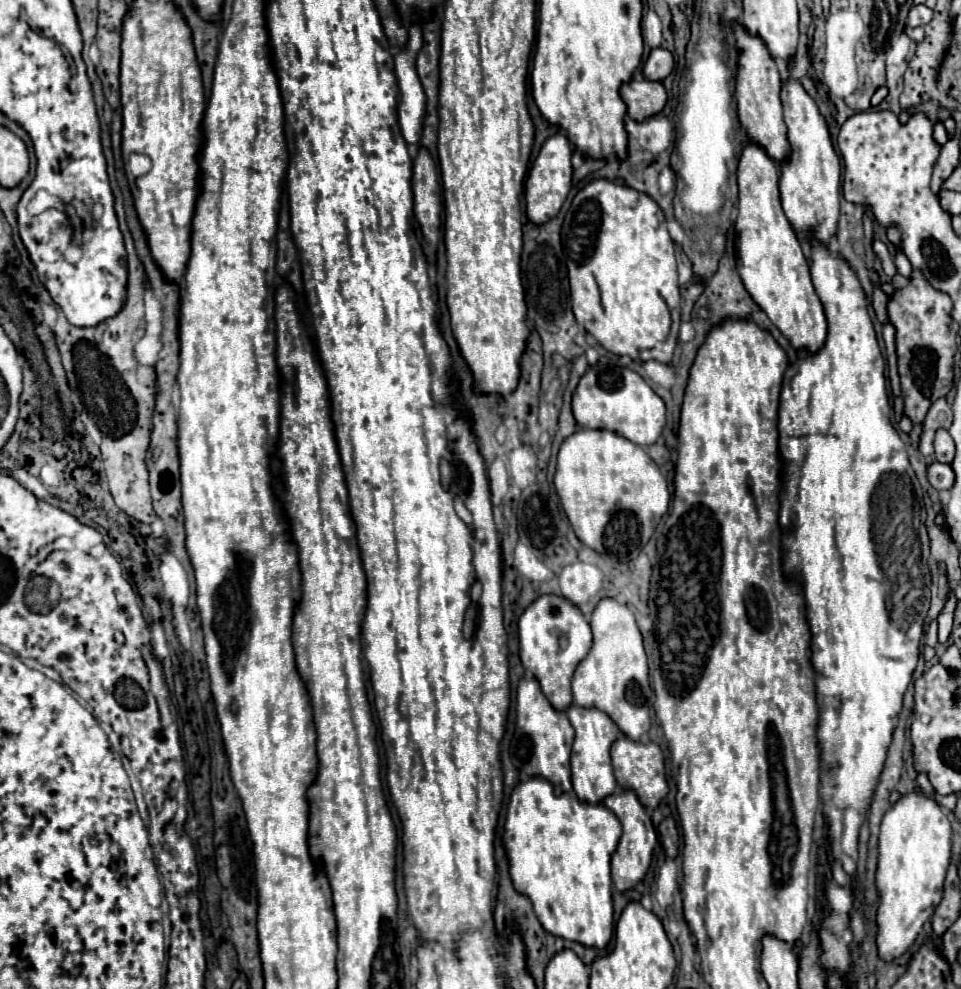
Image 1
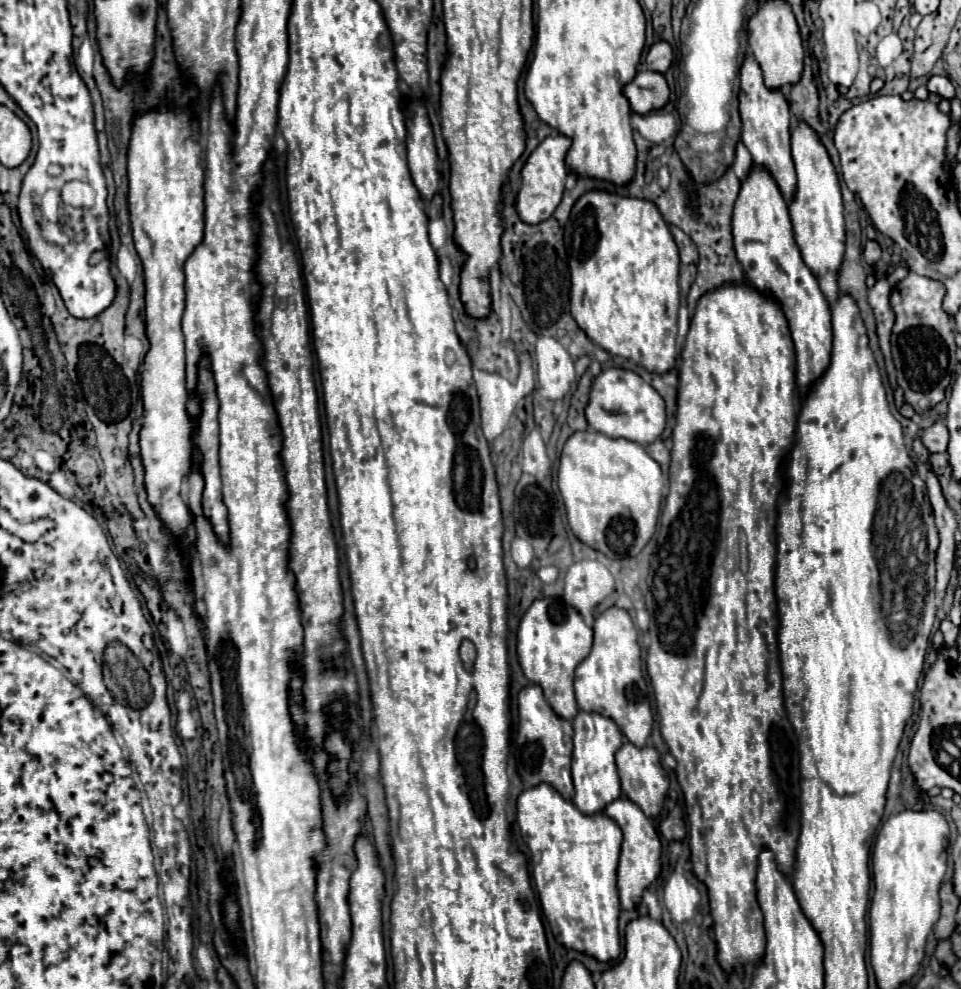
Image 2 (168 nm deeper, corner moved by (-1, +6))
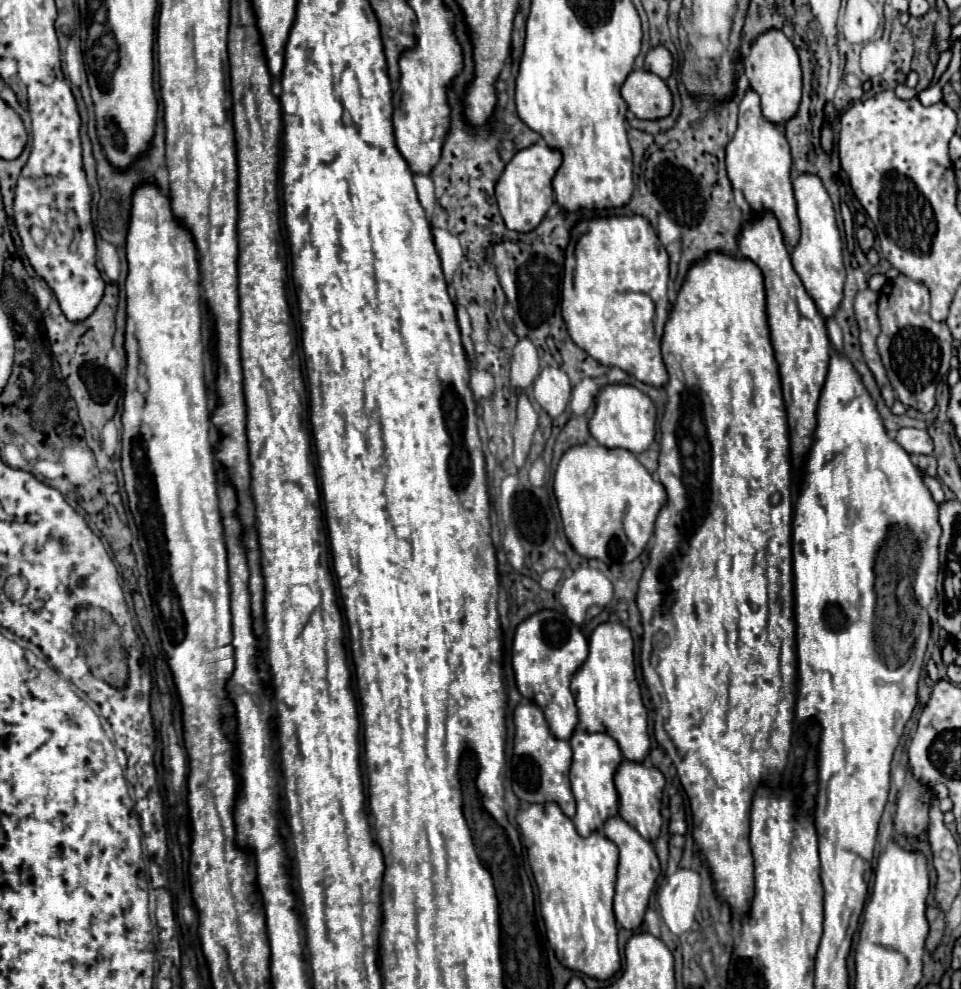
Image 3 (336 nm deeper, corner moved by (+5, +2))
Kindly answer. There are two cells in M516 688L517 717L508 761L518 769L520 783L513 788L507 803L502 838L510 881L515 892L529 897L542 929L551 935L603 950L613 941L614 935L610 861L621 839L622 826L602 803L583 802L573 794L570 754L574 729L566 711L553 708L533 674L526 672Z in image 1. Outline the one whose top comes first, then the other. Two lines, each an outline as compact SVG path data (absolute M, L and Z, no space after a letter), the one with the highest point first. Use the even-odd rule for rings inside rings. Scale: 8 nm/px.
M528 672L519 680L516 701L515 734L511 740L508 761L518 769L520 781L541 776L554 786L556 795L574 793L571 783L570 754L574 742L574 729L566 711L555 710L545 697L537 678Z
M531 776L516 784L507 803L503 830L503 848L509 865L509 877L515 892L529 897L539 926L548 933L569 941L603 950L613 941L613 882L610 861L622 836L622 826L602 803L591 804L568 792L556 795L554 786Z

